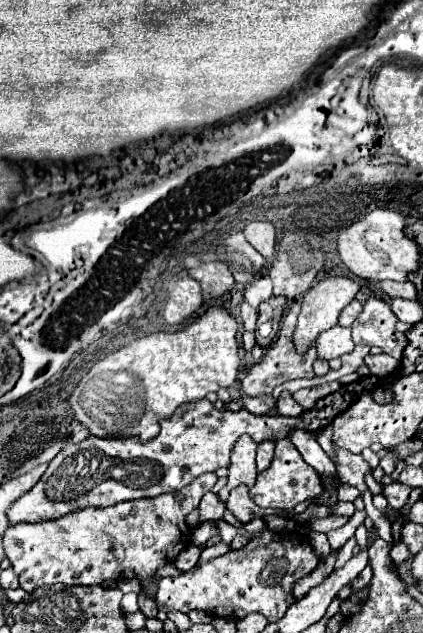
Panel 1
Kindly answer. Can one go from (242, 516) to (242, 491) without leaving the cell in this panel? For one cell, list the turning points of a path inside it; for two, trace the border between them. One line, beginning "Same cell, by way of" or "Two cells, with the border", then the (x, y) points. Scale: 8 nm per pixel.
Same cell, by way of (239, 504)

